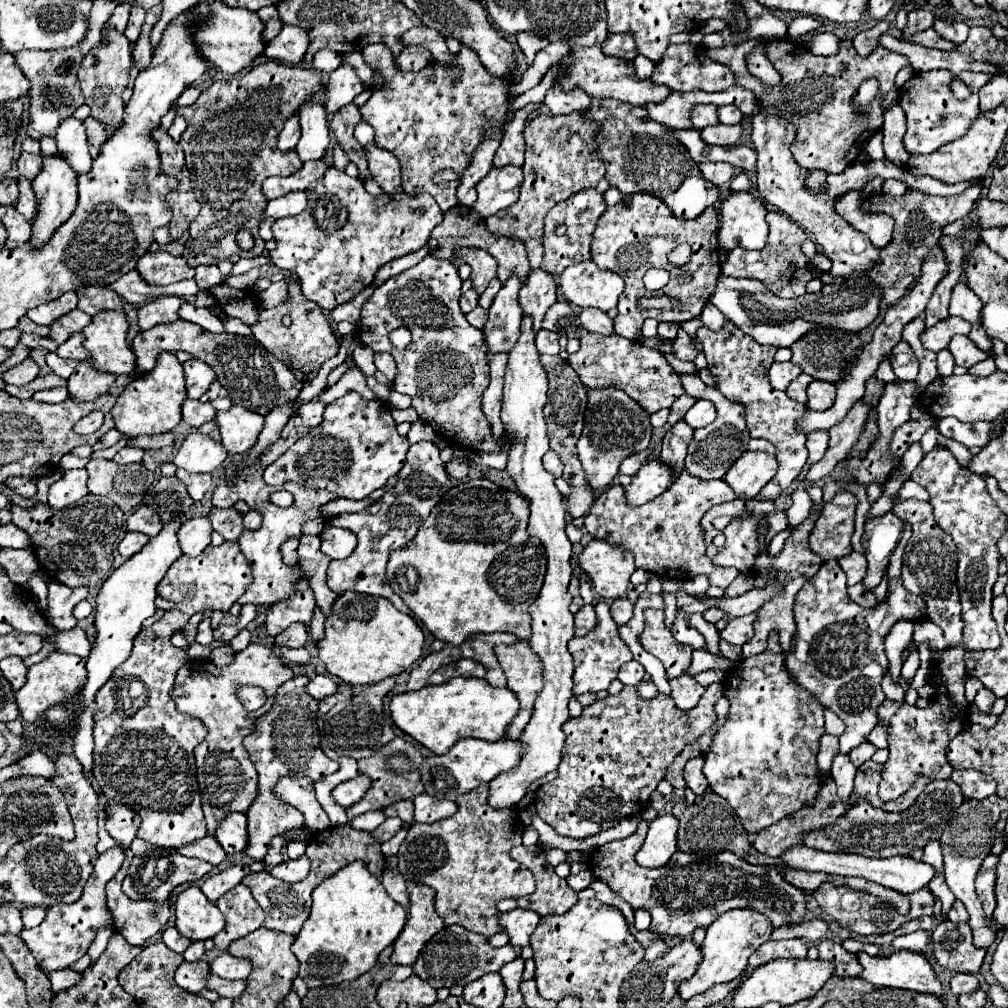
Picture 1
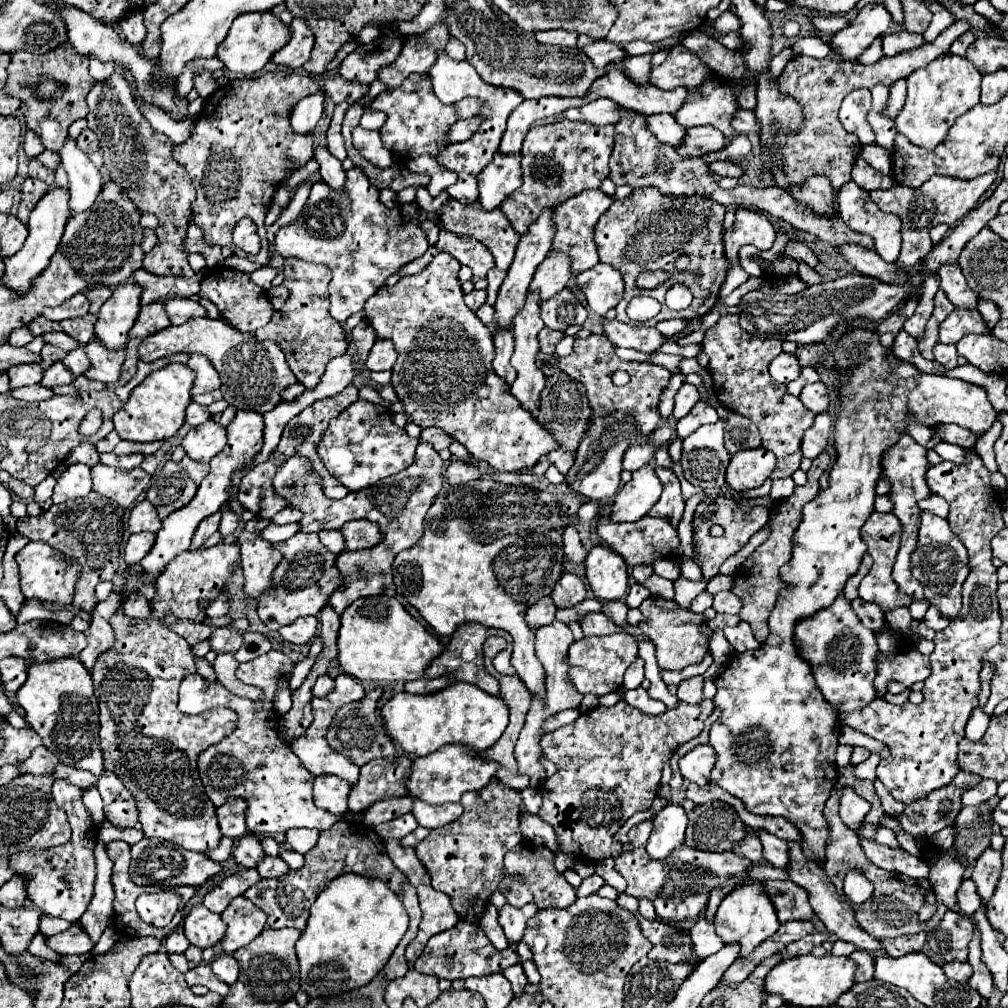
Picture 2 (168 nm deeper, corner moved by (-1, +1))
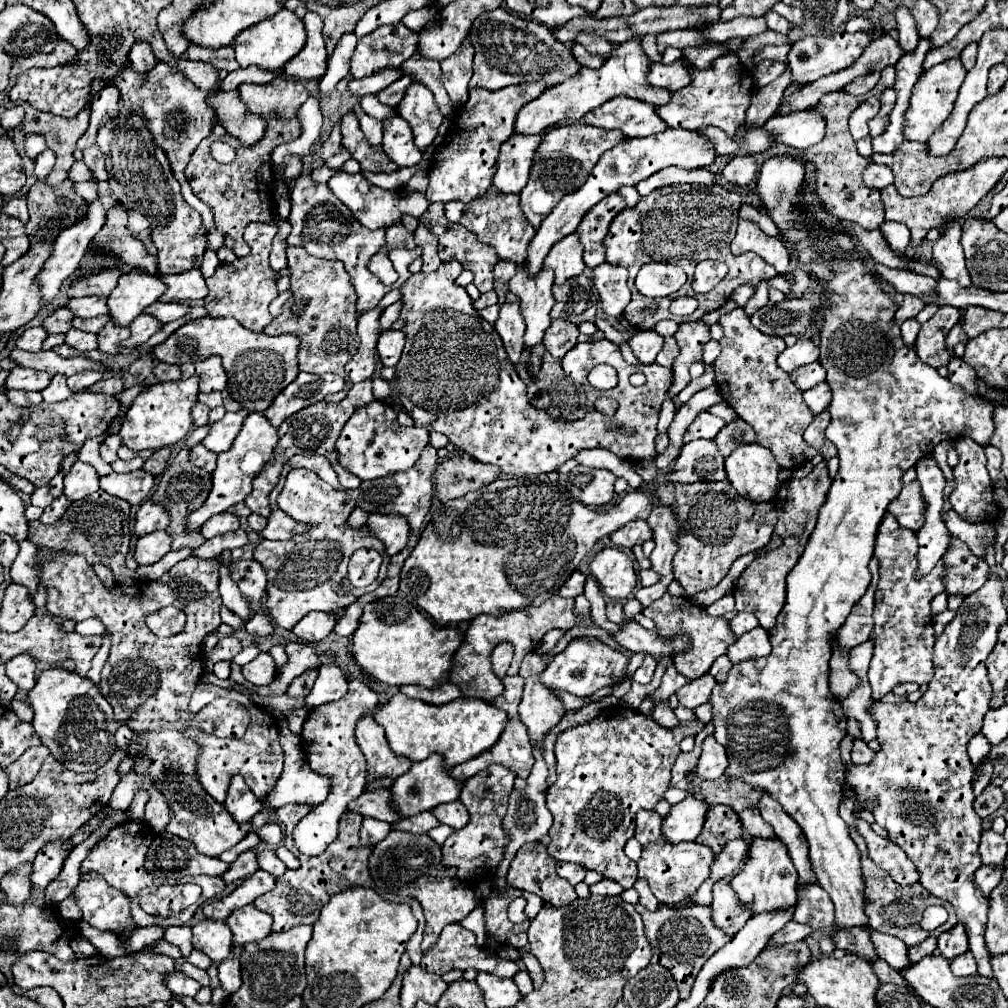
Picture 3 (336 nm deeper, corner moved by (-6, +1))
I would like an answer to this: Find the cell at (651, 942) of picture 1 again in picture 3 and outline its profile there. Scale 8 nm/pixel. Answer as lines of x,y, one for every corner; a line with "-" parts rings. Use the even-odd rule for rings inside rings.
642,904
636,906
638,914
642,916
646,938
652,946
652,964
662,964
672,972
672,978
678,986
680,1000
690,996
692,984
696,980
696,974
702,970
704,962
724,944
728,944
732,938
728,934
722,934
718,926
712,922
712,910
710,906
682,906
682,908
670,908
670,906
658,906
654,912
646,910

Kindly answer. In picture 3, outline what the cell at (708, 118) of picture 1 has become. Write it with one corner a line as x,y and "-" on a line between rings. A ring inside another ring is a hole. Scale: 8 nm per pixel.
730,52
722,58
716,58
710,68
706,70
694,70
686,58
682,60
684,66
690,70
692,82
672,92
672,98
666,106
658,106
658,116
670,126
670,128
684,128
684,130
700,130
704,126
716,126
724,130
728,136
734,136
740,126
744,126
746,110
750,106
750,98
754,92
754,78
748,68
742,66
738,54

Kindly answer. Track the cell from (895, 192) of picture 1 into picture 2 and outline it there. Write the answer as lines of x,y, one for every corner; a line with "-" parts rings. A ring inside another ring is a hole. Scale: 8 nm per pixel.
857,158
857,162
855,162
855,166
853,166
853,180
861,186
861,188
865,188
865,190
889,190
889,188
893,188
893,186
897,186
895,182
893,182
893,178
891,176
881,176
879,172
875,172
873,168
869,168
869,164
863,160
863,158

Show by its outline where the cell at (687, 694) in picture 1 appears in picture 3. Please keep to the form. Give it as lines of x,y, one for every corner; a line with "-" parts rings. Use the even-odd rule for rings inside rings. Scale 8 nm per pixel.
706,674
706,676
702,676
702,678
698,678
698,680
692,680
692,682
684,684
684,686
676,692
676,696
678,696
678,700
680,700
680,704
682,704
684,708
694,710
694,708
698,708
700,704
706,704
706,702
710,700
710,692
712,692
714,684
716,684
714,676

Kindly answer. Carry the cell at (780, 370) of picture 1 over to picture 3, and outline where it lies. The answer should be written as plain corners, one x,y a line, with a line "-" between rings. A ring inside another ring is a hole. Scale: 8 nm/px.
798,338
794,346
788,346
778,356
778,366
790,374
794,368
810,364
814,360
818,360
818,346
808,338

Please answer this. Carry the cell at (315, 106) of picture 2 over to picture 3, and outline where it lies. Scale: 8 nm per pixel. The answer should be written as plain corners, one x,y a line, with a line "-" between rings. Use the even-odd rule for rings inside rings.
344,34
336,44
332,56
328,58
326,74
320,78
322,94
330,94
336,88
336,84
350,72
350,58
354,54
354,48
356,48
356,36

